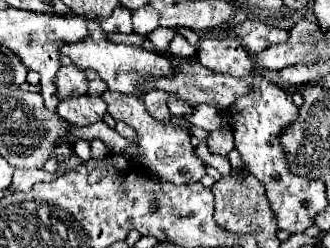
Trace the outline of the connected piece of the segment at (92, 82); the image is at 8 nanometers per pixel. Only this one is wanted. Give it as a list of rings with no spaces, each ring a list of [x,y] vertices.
[[[87,70],[87,78],[89,78],[89,94],[101,96],[107,90],[105,82],[101,78],[97,78],[97,72],[95,70]]]

